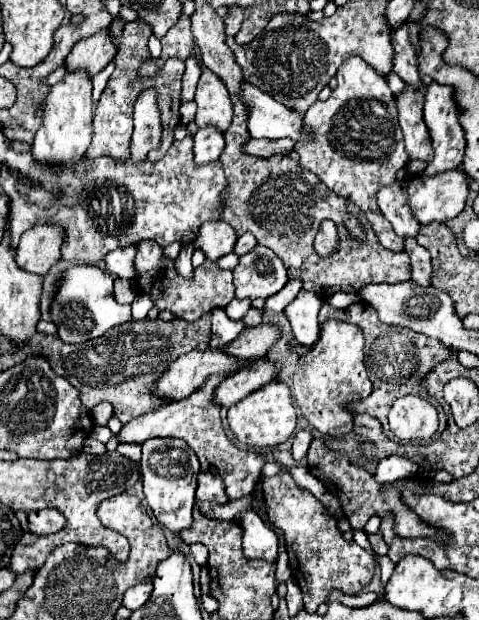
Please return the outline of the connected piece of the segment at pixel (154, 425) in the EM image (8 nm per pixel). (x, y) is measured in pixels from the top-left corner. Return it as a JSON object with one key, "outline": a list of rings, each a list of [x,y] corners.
{"outline":[[[213,374],[205,380],[205,384],[195,390],[191,396],[183,398],[183,400],[173,400],[163,404],[161,408],[157,408],[155,412],[143,414],[131,422],[127,422],[123,426],[123,430],[117,434],[117,438],[121,438],[121,442],[145,442],[149,438],[165,438],[165,436],[173,436],[173,438],[181,438],[185,440],[197,454],[197,458],[201,460],[205,472],[215,472],[219,476],[223,476],[225,482],[225,490],[229,500],[237,500],[243,498],[247,494],[253,492],[255,482],[261,476],[261,468],[265,466],[265,456],[257,450],[245,450],[237,444],[233,444],[221,424],[221,406],[215,402],[215,390],[221,384],[221,380],[227,374]]]}

